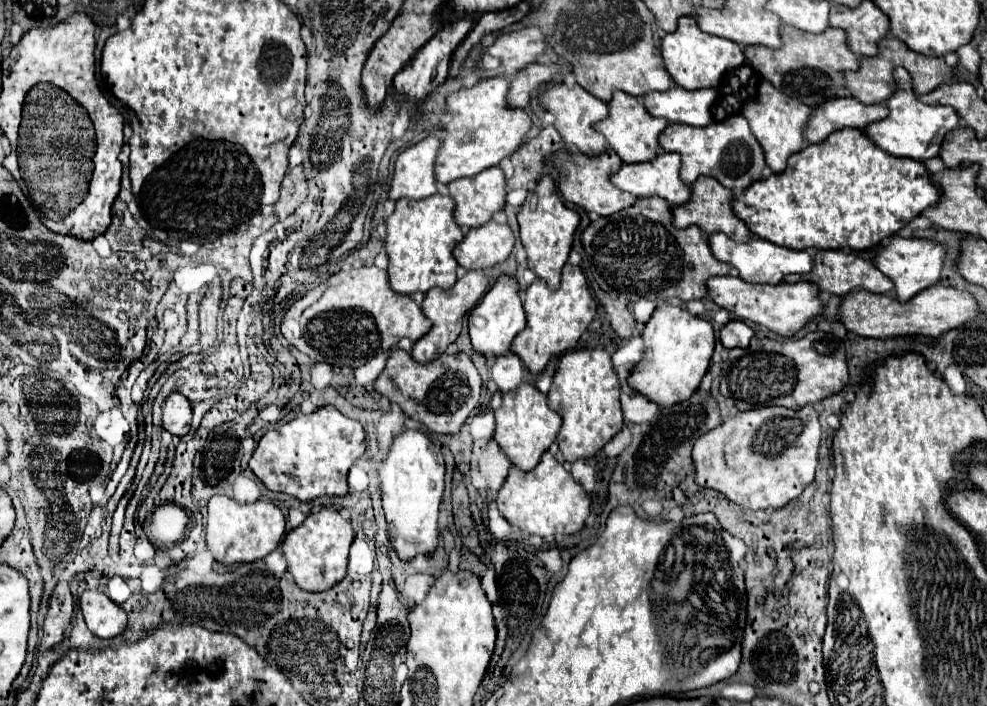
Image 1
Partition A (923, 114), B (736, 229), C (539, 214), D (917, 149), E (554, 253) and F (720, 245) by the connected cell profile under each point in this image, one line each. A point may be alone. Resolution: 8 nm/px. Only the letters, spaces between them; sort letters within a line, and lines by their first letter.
A D
B
C E
F

